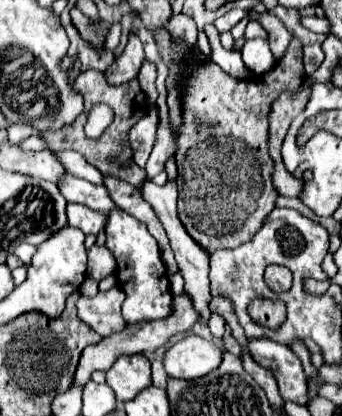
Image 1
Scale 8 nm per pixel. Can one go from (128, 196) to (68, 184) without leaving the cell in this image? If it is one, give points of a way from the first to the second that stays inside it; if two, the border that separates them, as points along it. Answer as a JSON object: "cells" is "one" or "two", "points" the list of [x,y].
{"cells":"two","points":[[103,185],[106,188],[106,191],[108,191],[110,199],[112,199],[112,201],[116,203],[117,208]]}

